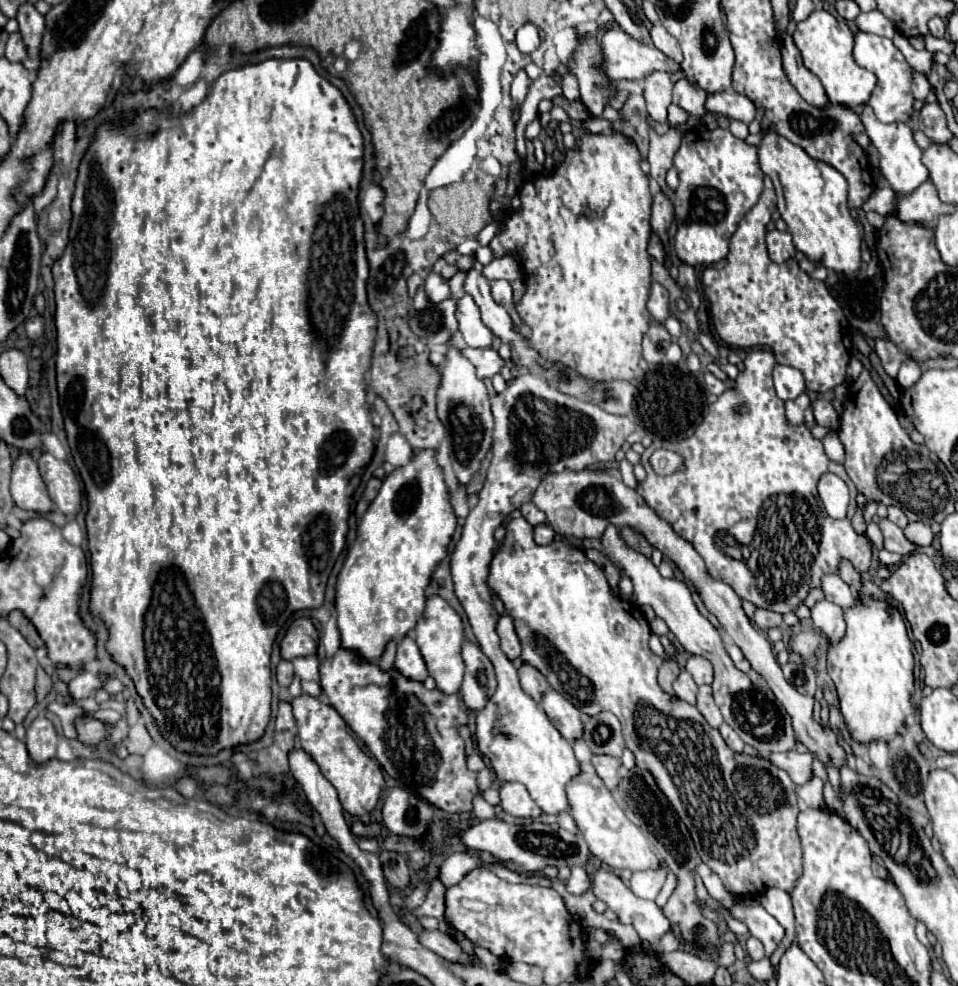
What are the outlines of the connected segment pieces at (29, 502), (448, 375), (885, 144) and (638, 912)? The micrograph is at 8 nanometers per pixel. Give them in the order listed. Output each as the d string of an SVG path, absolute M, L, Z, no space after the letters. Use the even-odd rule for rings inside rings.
M21 453L19 459L13 463L11 495L19 509L31 513L49 513L55 507L37 471L37 463L27 453Z
M451 343L447 351L447 361L441 367L441 375L443 379L437 391L437 415L451 439L451 463L455 477L461 485L469 485L479 473L487 451L491 449L493 415L489 405L489 389L475 375L475 367Z
M865 105L863 113L861 113L861 121L865 125L865 133L869 135L871 143L879 151L879 167L885 175L885 181L895 191L895 201L899 201L903 195L909 195L911 191L915 191L921 183L925 183L929 179L929 171L921 163L921 149L913 141L913 133L905 123L891 123L891 125L881 123L873 115L873 109L869 105Z
M601 867L597 869L595 877L593 877L593 893L597 899L605 901L607 907L617 915L619 923L623 925L633 925L635 931L641 935L643 941L649 941L649 943L655 943L661 935L665 935L667 931L671 931L671 923L669 919L665 919L663 915L663 909L659 909L655 905L655 901L645 901L645 899L639 899L637 895L633 895L633 891L617 877L613 875L609 869Z

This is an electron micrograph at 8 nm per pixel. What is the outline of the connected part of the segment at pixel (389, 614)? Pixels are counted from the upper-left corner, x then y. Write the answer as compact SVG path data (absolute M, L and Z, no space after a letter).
M421 449L421 451L413 451L413 457L407 465L391 471L385 479L383 479L383 485L377 493L377 497L369 503L367 511L359 517L357 521L357 539L355 543L349 547L349 553L345 557L345 563L343 563L343 569L339 571L339 577L337 577L337 595L335 595L335 605L337 605L337 625L339 625L339 631L341 631L341 645L347 647L347 649L355 649L361 657L365 657L367 661L377 661L381 657L381 653L385 651L385 645L387 641L391 639L403 639L407 635L407 631L411 631L417 623L417 619L421 617L423 613L423 607L425 607L425 599L427 599L427 585L431 581L431 575L437 567L437 563L447 555L447 545L451 541L451 535L455 531L455 513L453 513L453 507L451 507L451 501L449 501L449 491L447 491L447 485L443 481L443 469L439 467L437 463L437 451L435 449Z

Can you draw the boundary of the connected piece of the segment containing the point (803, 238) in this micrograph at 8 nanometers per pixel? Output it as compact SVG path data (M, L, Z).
M773 129L761 133L757 151L759 165L763 173L771 177L777 195L776 209L789 227L795 247L803 251L807 259L819 261L827 269L855 277L861 265L861 235L849 215L845 177L835 167L809 157L801 147L789 143L789 139L777 135Z

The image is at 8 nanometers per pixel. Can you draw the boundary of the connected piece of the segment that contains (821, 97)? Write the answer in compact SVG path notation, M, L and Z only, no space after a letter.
M783 35L783 69L791 81L791 85L799 91L799 95L807 101L813 103L813 107L829 107L829 97L825 95L825 87L821 81L803 65L801 55L791 39L791 35Z

